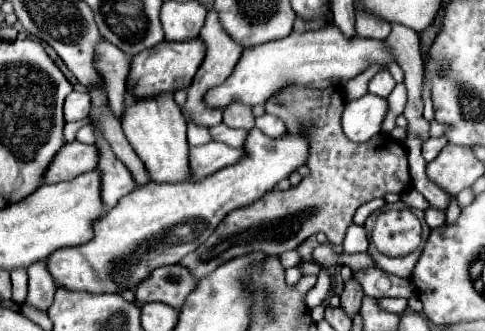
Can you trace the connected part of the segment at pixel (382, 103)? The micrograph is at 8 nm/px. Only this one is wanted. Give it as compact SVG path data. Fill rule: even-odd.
M366 93L360 99L348 101L342 115L342 129L348 139L364 143L380 133L386 117L386 99Z

